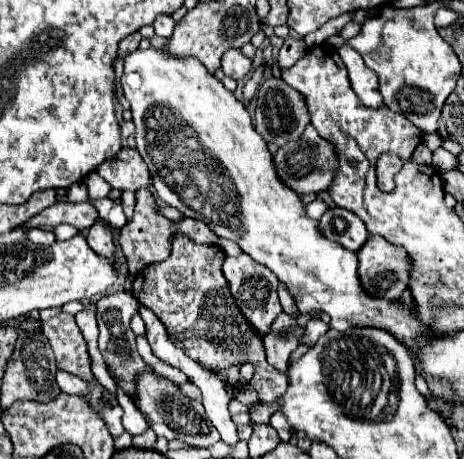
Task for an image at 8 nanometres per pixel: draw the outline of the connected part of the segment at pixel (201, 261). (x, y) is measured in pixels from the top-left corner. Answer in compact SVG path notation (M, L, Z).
M176 234L172 238L172 248L170 248L170 256L162 262L150 264L146 268L142 268L132 284L132 294L136 296L136 300L140 304L144 304L146 308L150 308L160 322L166 326L170 340L184 350L192 360L196 360L202 366L240 366L244 362L254 362L256 364L256 372L254 378L250 380L250 386L258 392L258 398L262 402L272 402L274 398L282 396L288 388L288 378L286 374L278 374L278 370L274 370L268 362L266 362L266 354L264 354L264 344L262 340L252 334L250 326L246 326L246 320L242 318L242 312L238 310L238 306L234 306L232 294L226 286L226 278L222 274L222 262L224 262L226 254L222 252L222 248L218 246L202 246L192 242L188 236L184 234Z

